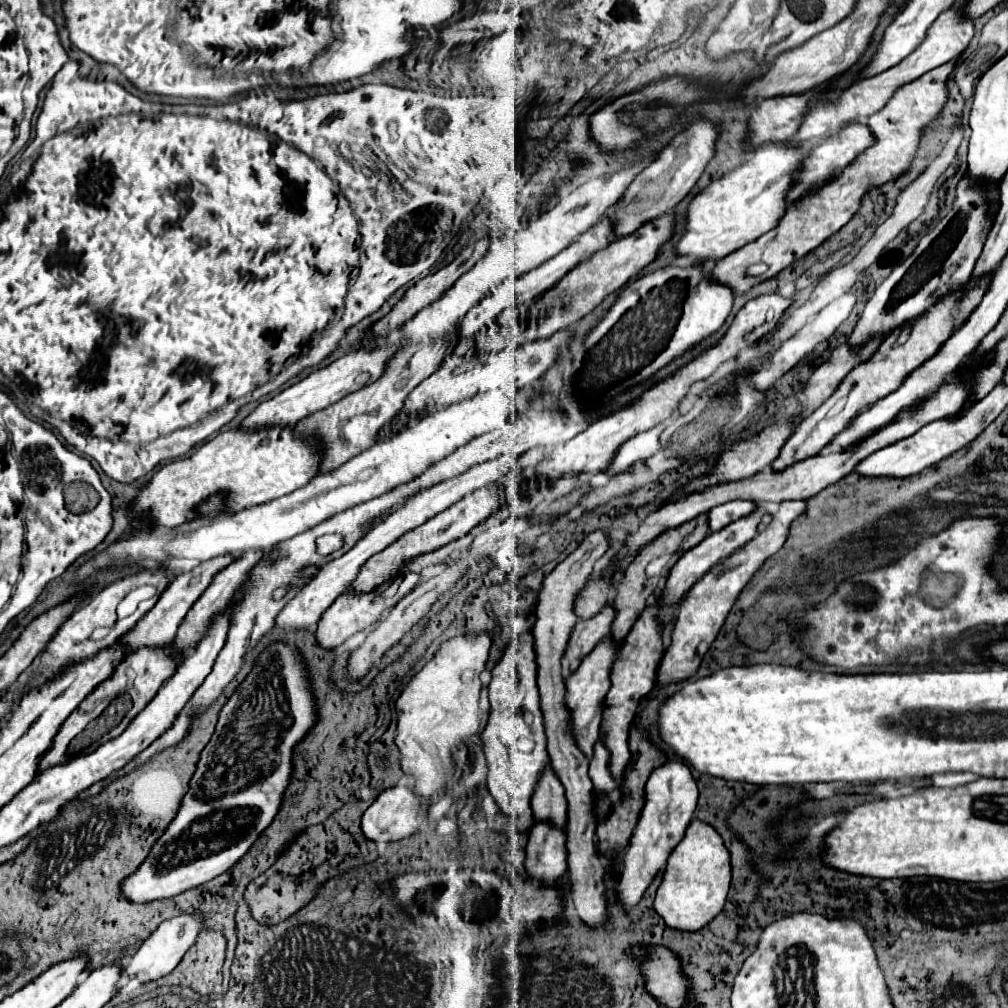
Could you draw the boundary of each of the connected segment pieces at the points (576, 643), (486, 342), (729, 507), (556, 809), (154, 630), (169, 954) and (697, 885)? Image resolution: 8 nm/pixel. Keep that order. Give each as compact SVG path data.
M607 603L597 617L575 623L567 641L567 649L563 653L563 661L569 663L567 669L571 673L579 667L583 657L597 647L597 643L605 637L605 633L609 633L609 617L613 617L613 609L609 609Z
M489 329L483 335L483 339L479 339L479 343L477 343L477 347L481 351L499 351L499 349L503 349L501 345L505 347L505 339L503 339L503 335L501 335L499 329Z
M735 499L729 503L717 505L717 509L709 511L709 529L719 531L737 519L751 515L753 511L757 511L757 507L759 507L757 501L751 501L751 499Z
M551 763L543 767L541 777L537 779L535 791L531 795L531 809L533 809L535 821L551 821L557 827L565 829L565 823L567 823L565 789L557 779Z
M227 553L221 557L213 557L207 561L201 561L199 565L195 565L191 571L179 573L173 583L169 583L169 589L165 589L165 593L161 593L157 605L129 631L125 633L125 637L121 639L123 645L127 645L131 651L139 649L139 647L157 647L157 645L167 645L169 641L173 641L179 625L185 619L185 613L189 613L189 607L193 607L193 603L197 601L197 597L201 597L201 593L209 587L209 583L213 581L213 577L225 569L229 563L233 563L237 559L237 555Z
M181 915L181 917L163 921L155 929L155 933L149 939L145 939L145 943L139 947L139 951L123 963L121 975L129 977L129 979L137 979L141 985L149 983L149 981L157 981L159 977L165 977L167 973L171 973L175 969L175 965L181 961L185 951L193 945L199 931L201 931L201 917L195 917L195 915Z
M693 819L681 843L667 859L663 881L657 889L655 911L673 929L697 931L705 927L725 905L731 885L731 855L721 835L705 821Z

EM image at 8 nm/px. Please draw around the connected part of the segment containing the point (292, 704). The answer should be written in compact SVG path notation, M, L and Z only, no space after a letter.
M275 643L261 653L249 677L239 685L237 695L233 695L219 713L215 735L201 751L197 771L189 783L189 791L183 797L177 817L169 825L169 831L157 841L157 845L153 845L141 869L125 879L123 895L137 903L173 897L211 881L233 867L243 853L249 851L249 845L257 841L261 829L269 827L269 821L273 821L291 777L291 749L309 733L311 725L315 725L315 705L313 693L307 685L305 665L289 645Z

